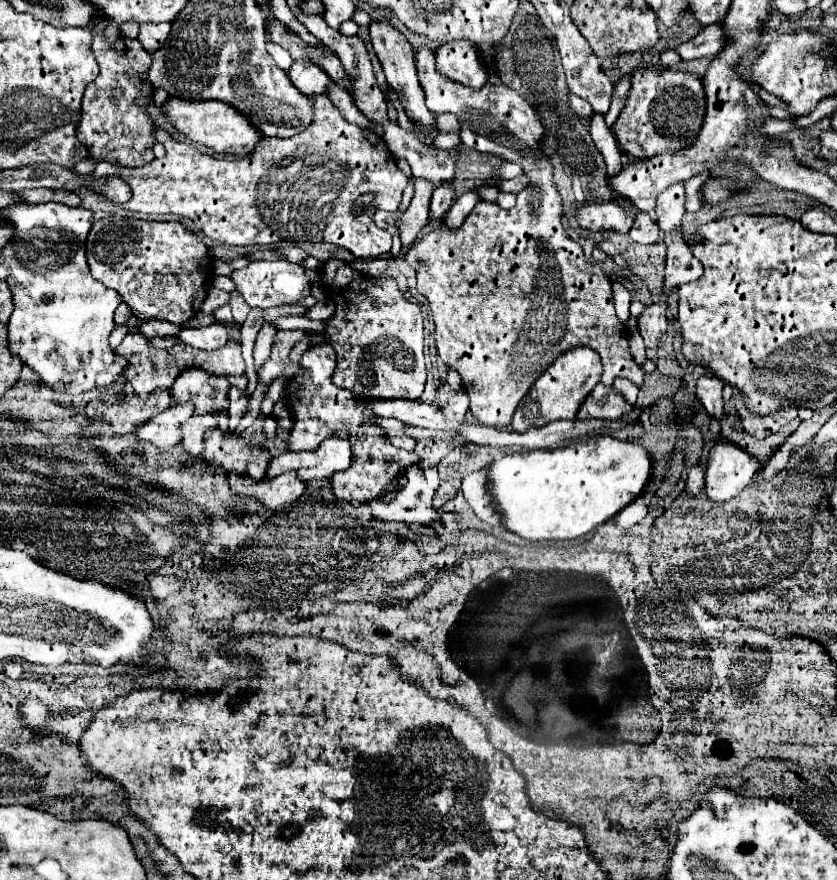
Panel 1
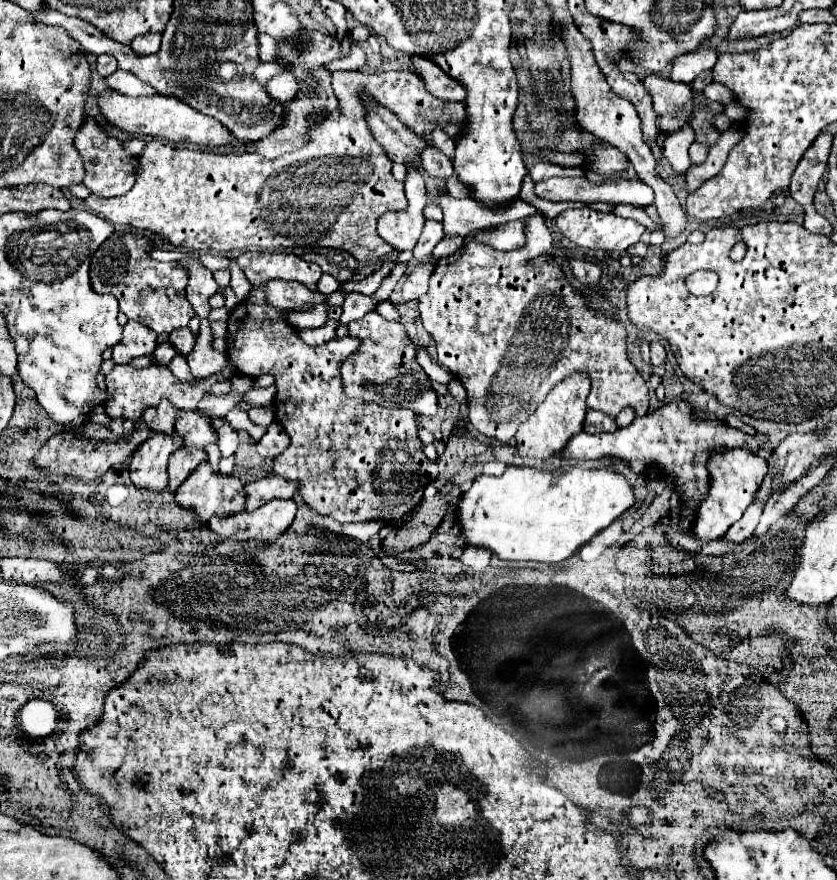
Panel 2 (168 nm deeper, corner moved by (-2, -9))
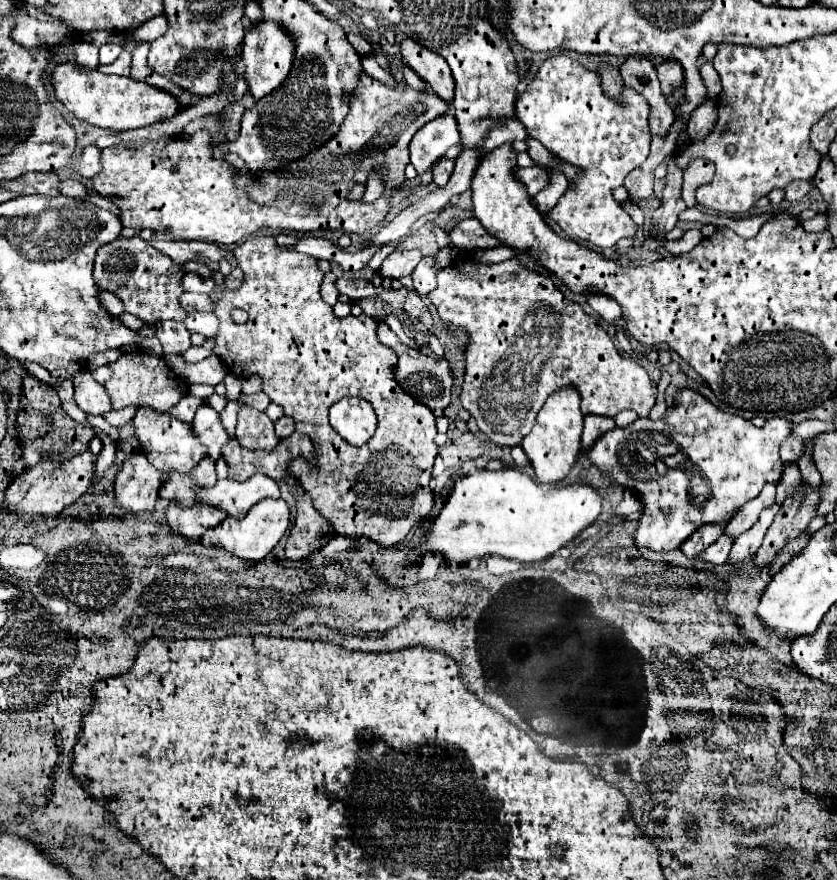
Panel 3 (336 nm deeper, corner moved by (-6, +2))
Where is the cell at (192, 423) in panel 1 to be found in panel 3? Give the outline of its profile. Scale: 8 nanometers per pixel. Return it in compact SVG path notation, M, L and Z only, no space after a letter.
M173 472L169 474L169 480L161 486L161 498L165 500L179 500L183 506L191 504L197 496L197 490L201 484L195 484L189 472Z

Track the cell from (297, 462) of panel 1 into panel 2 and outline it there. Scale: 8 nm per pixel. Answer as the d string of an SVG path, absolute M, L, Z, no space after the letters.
M267 475L255 481L249 481L245 485L245 507L243 511L251 511L261 507L267 501L273 499L291 499L291 495L297 491L297 485L293 481L287 481L279 475Z

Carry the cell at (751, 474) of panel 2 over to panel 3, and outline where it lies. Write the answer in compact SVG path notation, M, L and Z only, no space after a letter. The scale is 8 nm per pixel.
M721 522L721 524L705 524L701 526L699 530L695 530L683 544L681 544L681 550L693 558L693 556L699 556L709 544L713 544L727 528L727 522Z

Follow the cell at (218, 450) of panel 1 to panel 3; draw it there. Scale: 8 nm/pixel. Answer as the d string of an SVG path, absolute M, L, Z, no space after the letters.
M171 500L167 506L169 526L185 538L199 538L203 528L217 526L223 522L223 518L227 518L227 514L221 508L207 506L203 502L195 502L193 506L179 506L177 500Z

